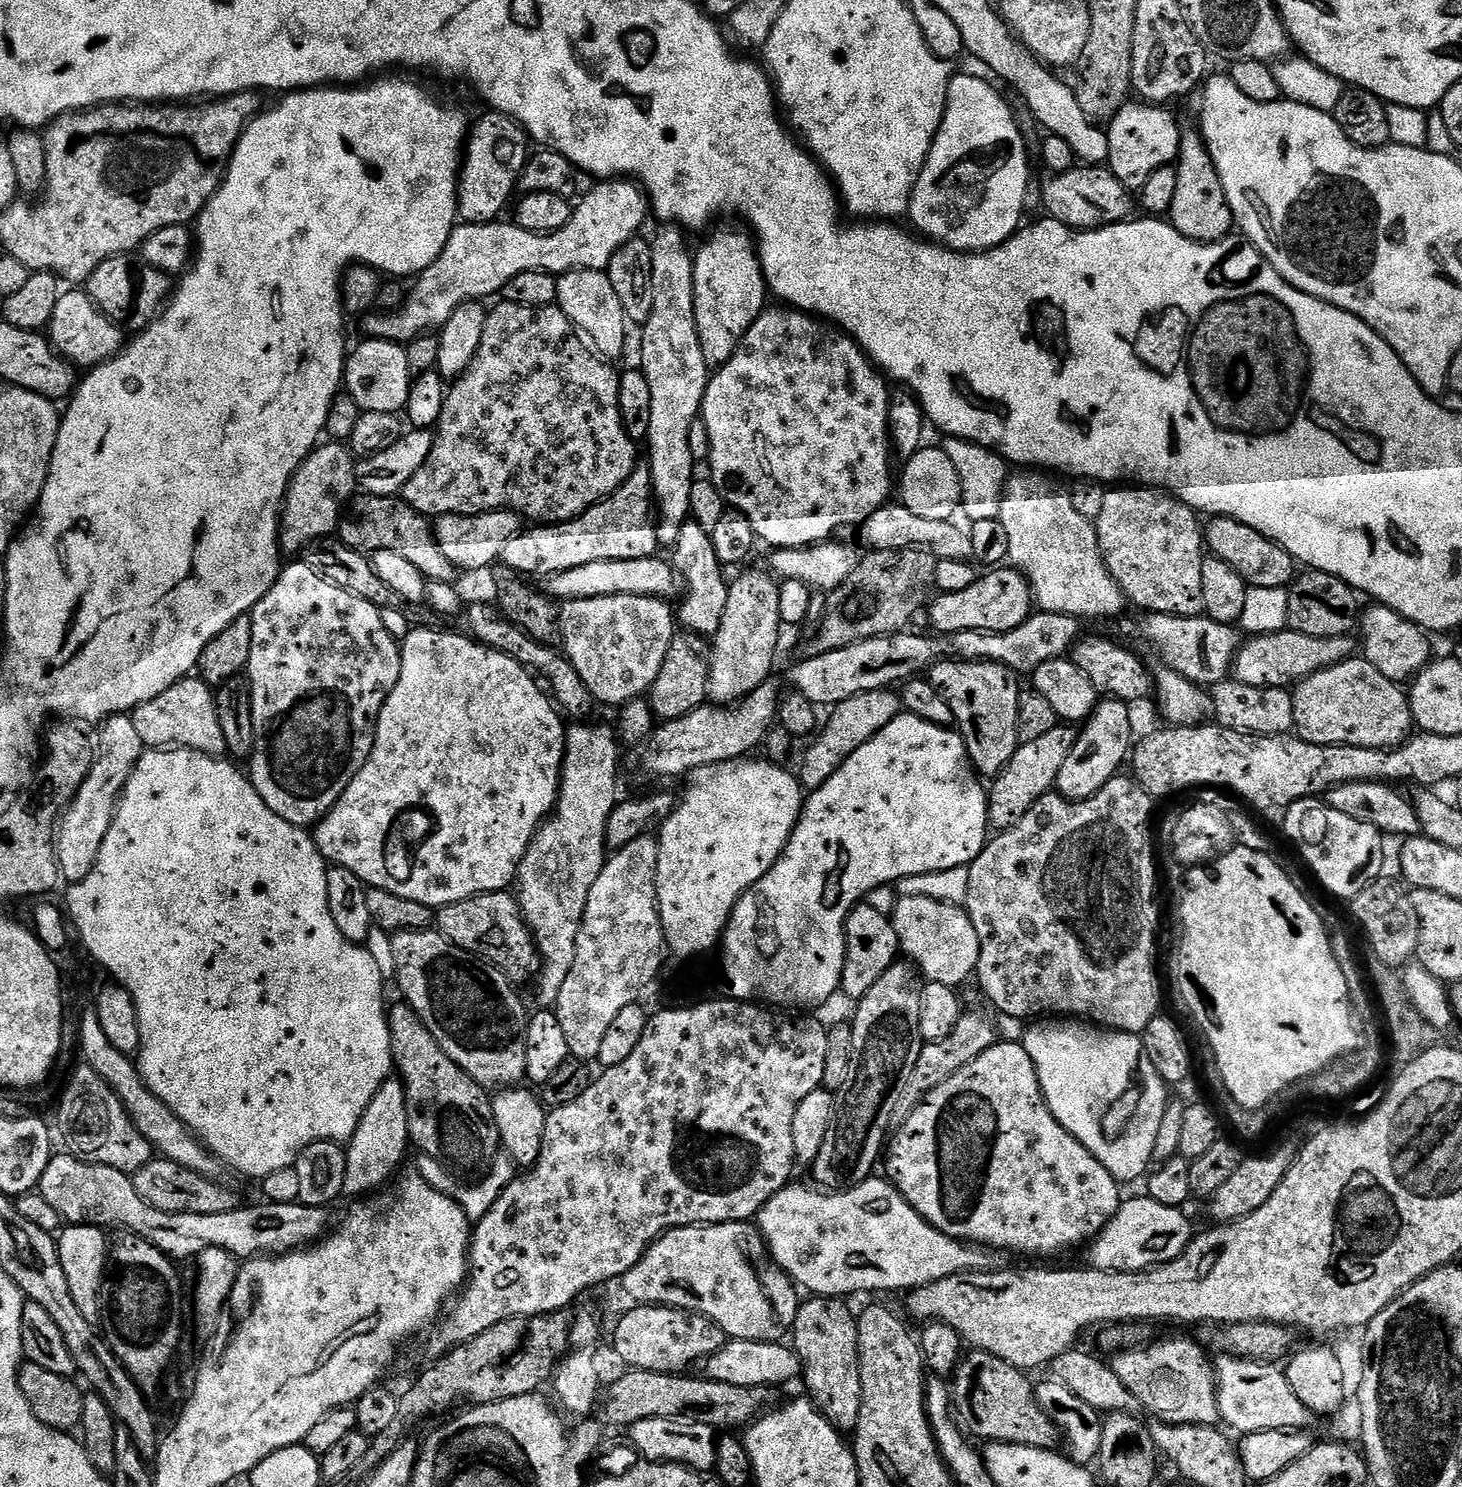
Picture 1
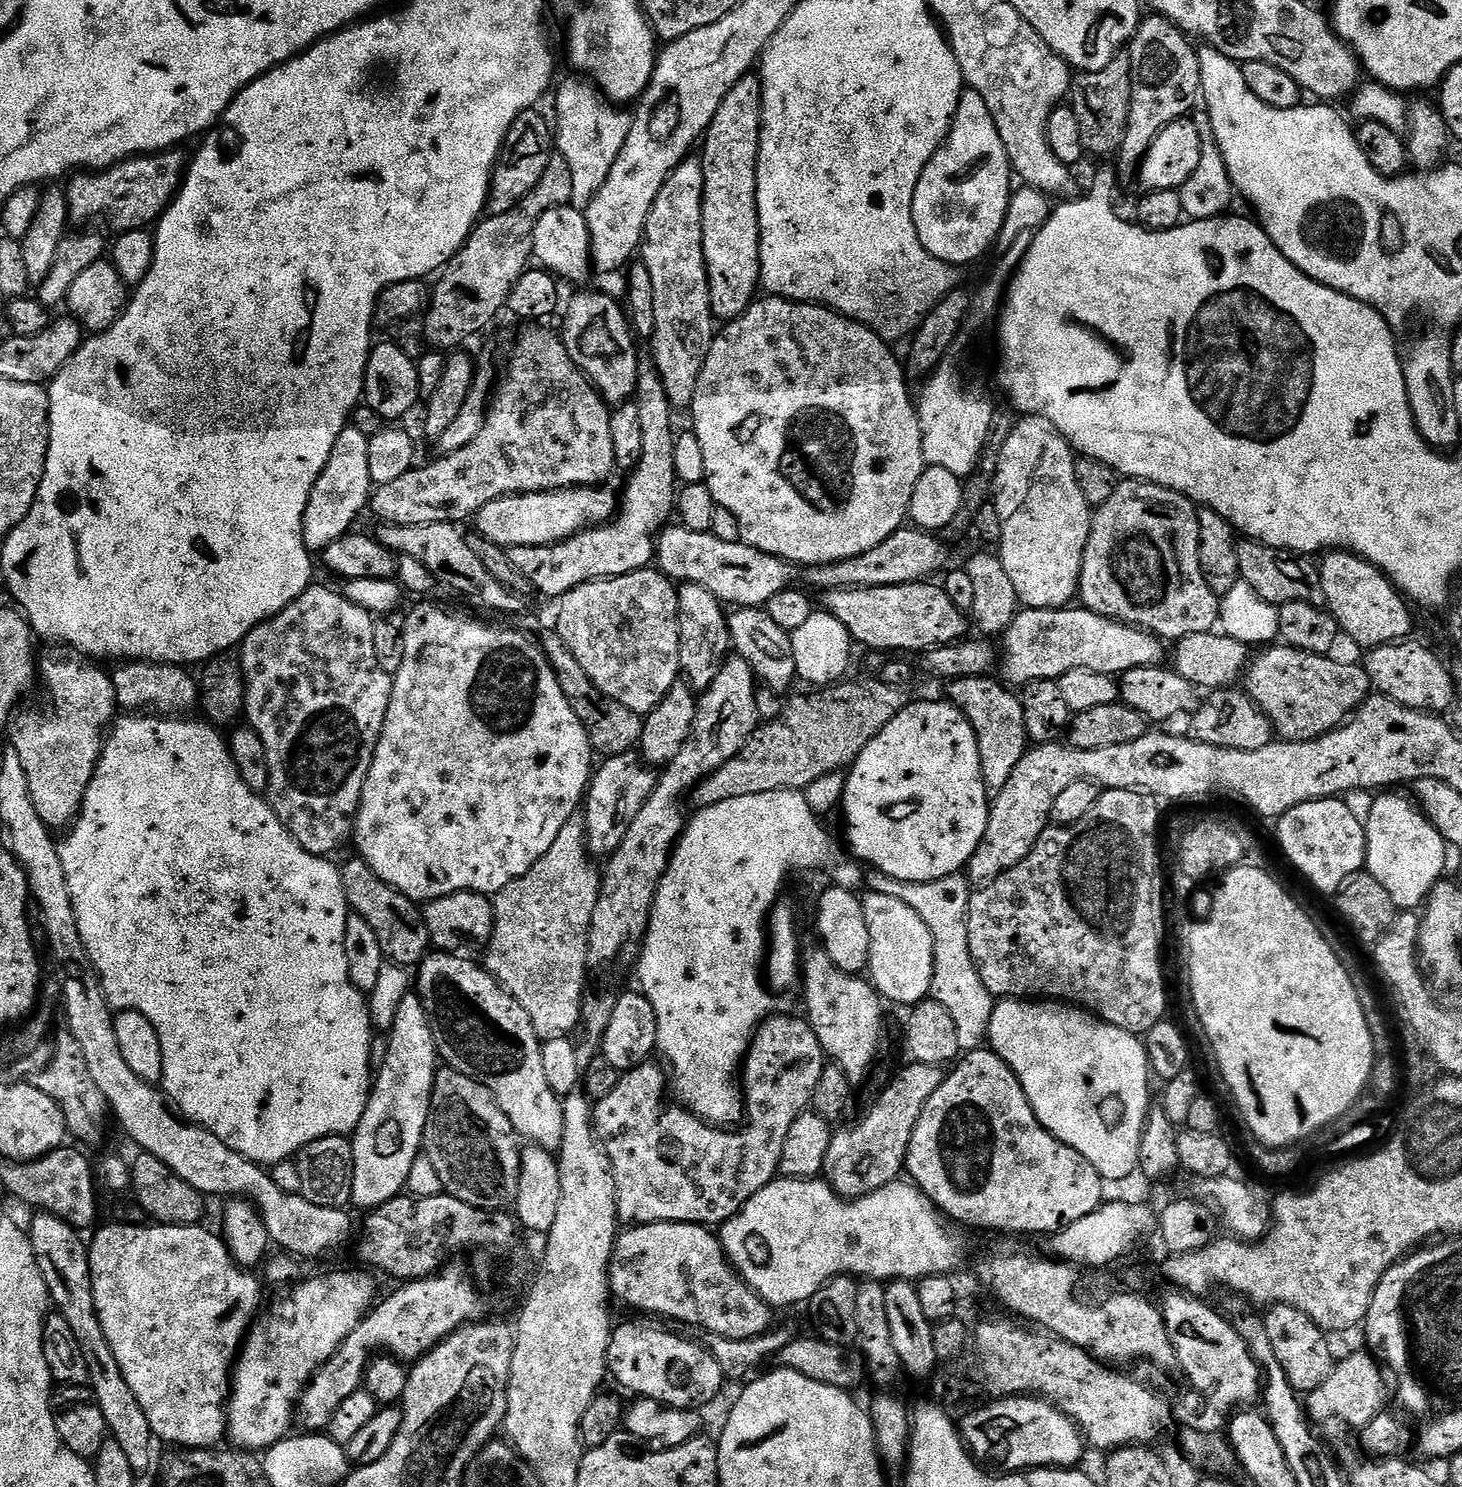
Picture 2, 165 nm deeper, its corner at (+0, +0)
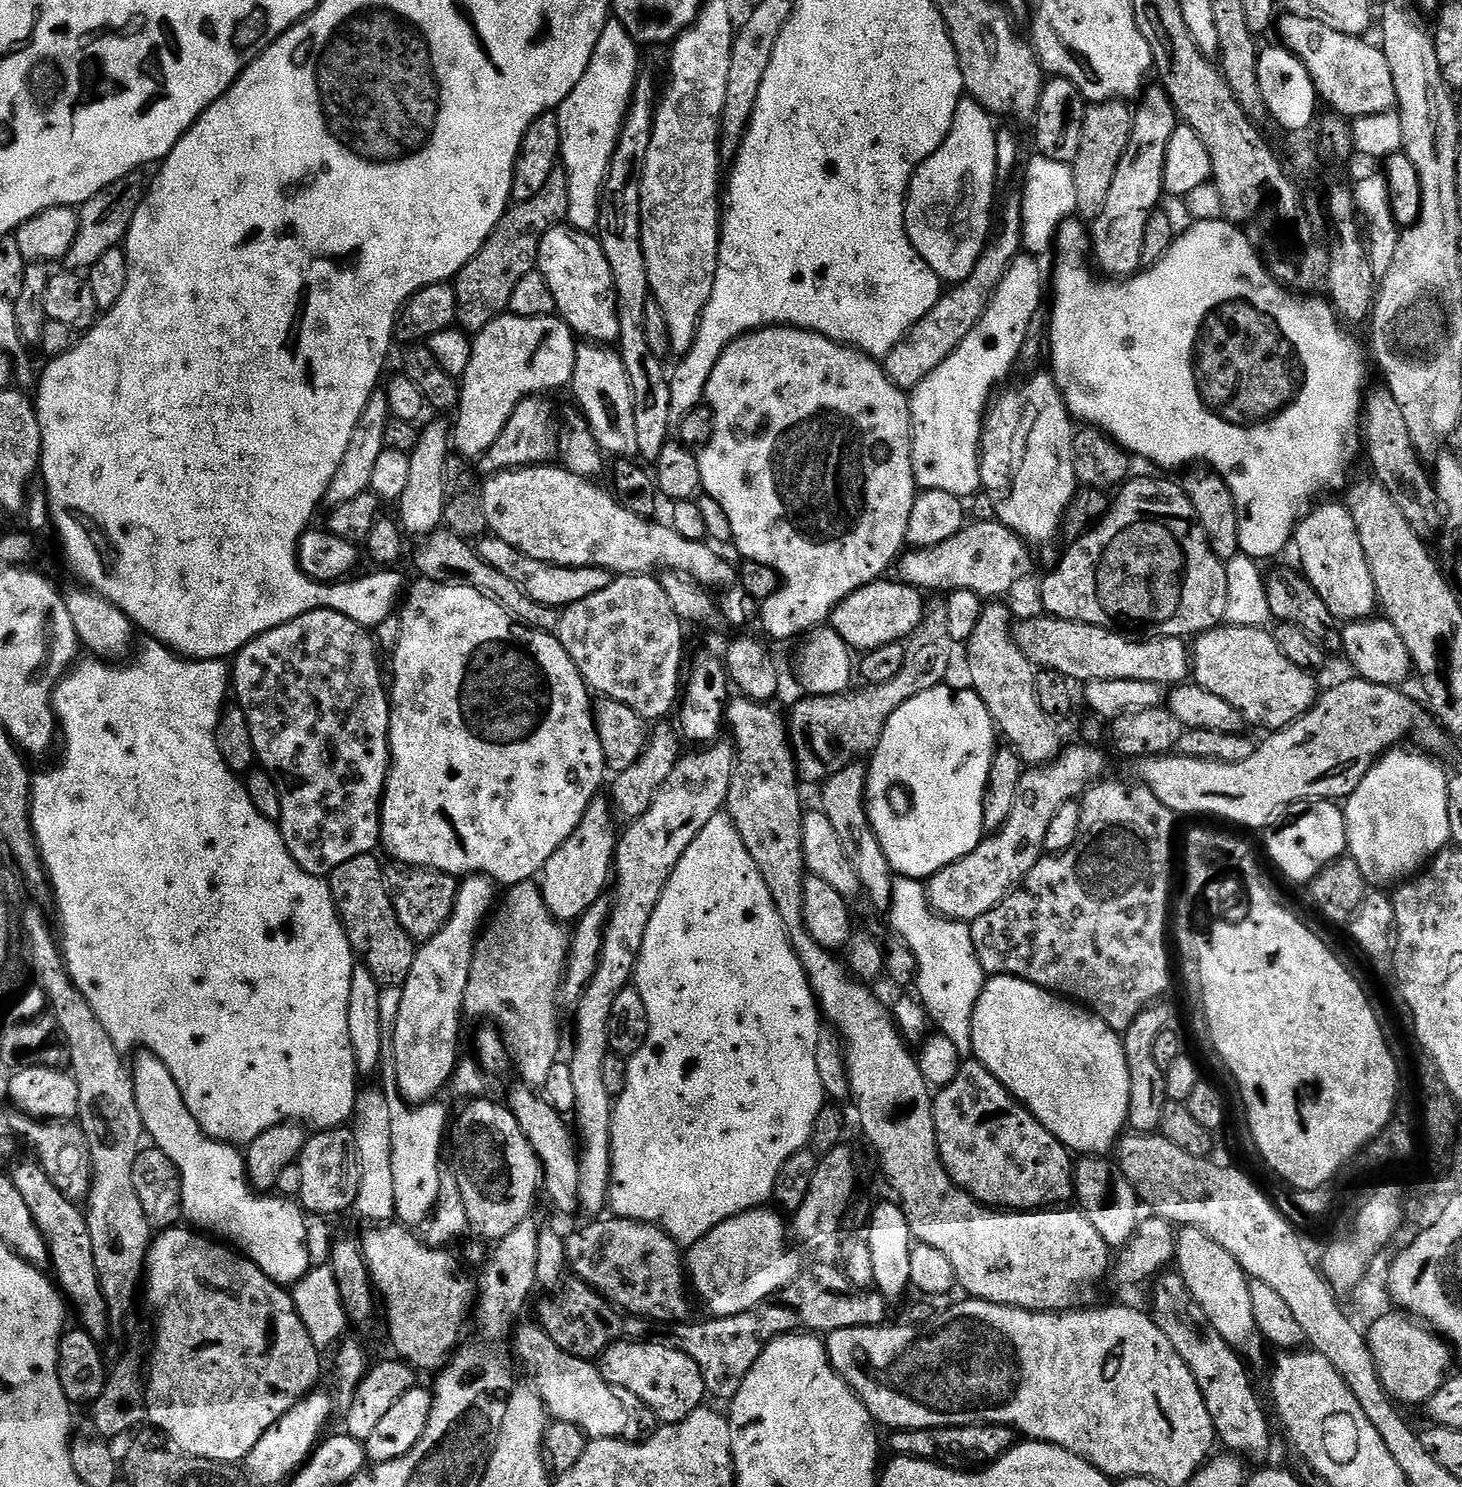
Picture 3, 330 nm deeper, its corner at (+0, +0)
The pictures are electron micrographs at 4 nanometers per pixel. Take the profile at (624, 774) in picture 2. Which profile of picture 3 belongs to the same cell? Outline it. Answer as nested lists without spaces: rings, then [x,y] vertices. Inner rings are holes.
[[[601,794],[593,798],[578,822],[578,830],[550,854],[543,872],[538,877],[540,893],[555,920],[561,922],[579,921],[580,917],[594,906],[604,895],[604,887],[609,887],[614,876],[616,841],[618,839],[618,817],[611,799]]]

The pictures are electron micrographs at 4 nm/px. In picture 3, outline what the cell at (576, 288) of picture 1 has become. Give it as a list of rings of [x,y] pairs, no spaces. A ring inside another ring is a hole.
[[[591,342],[581,343],[576,349],[570,392],[576,395],[579,411],[587,420],[601,452],[612,458],[640,456],[638,429],[634,427],[634,394],[619,351]]]

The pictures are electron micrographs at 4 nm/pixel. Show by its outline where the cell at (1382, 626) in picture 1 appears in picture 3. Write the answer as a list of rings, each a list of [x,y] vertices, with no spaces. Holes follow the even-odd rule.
[[[1320,504],[1304,513],[1296,526],[1294,533],[1294,548],[1296,556],[1300,559],[1299,571],[1314,586],[1318,598],[1326,602],[1326,610],[1338,622],[1351,622],[1353,620],[1367,620],[1377,611],[1376,587],[1374,577],[1370,574],[1370,566],[1366,566],[1366,554],[1362,551],[1362,542],[1358,539],[1358,526],[1354,526],[1354,518],[1348,513],[1347,507],[1340,504]]]

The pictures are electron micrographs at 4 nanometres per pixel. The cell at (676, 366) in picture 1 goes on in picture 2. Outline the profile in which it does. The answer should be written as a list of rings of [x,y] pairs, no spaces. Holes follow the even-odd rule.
[[[689,158],[666,178],[646,218],[642,241],[642,263],[654,281],[654,334],[650,355],[666,388],[673,409],[691,409],[698,374],[714,339],[714,317],[710,306],[710,282],[702,250],[702,198],[704,165]]]

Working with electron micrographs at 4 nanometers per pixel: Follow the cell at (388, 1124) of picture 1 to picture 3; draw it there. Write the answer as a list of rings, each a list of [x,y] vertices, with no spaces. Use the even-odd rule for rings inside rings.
[[[466,876],[459,881],[456,890],[456,901],[450,918],[424,944],[416,949],[414,966],[410,966],[410,978],[402,985],[402,1006],[398,1006],[398,1018],[390,1033],[390,1060],[396,1071],[396,1088],[401,1097],[409,1105],[426,1104],[437,1099],[443,1088],[449,1087],[460,1052],[460,1016],[464,1012],[464,995],[466,982],[470,978],[472,955],[476,949],[476,941],[493,911],[498,900],[497,885],[487,876]]]

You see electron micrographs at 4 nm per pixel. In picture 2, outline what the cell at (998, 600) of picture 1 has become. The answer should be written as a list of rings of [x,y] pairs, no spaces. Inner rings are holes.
[[[917,582],[915,584],[895,584],[894,586],[882,586],[881,588],[833,588],[827,593],[828,596],[824,600],[826,612],[829,617],[836,619],[842,624],[848,631],[851,639],[855,641],[857,645],[865,644],[868,648],[877,648],[880,652],[888,652],[884,654],[908,654],[904,652],[917,652],[917,654],[923,653],[929,648],[935,648],[937,646],[943,646],[946,644],[955,644],[969,635],[968,628],[970,629],[970,620],[965,613],[958,610],[958,606],[954,606],[954,602],[950,602],[950,598],[946,598],[943,587],[936,582]]]

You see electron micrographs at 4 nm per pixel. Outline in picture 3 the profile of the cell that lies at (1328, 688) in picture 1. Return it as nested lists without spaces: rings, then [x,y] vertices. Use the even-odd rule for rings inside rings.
[[[1221,626],[1201,632],[1191,645],[1190,655],[1194,683],[1230,702],[1242,714],[1245,725],[1268,728],[1264,730],[1274,733],[1302,718],[1316,705],[1318,687],[1312,681],[1313,673],[1294,666],[1280,652],[1275,635],[1264,628]]]

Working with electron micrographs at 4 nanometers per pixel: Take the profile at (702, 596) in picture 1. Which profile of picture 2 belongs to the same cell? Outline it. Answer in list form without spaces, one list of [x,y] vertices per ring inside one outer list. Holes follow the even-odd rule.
[[[685,583],[679,585],[678,646],[680,647],[680,670],[683,679],[693,689],[708,688],[730,655],[732,636],[728,633],[725,605],[714,594],[710,594],[706,586]]]

